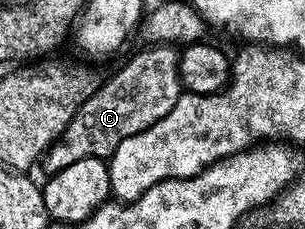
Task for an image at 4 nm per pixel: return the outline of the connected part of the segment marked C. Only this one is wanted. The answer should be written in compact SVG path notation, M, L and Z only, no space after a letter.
M150 45L144 49L111 78L109 76L102 87L78 108L69 126L51 145L41 162L48 175L55 175L82 158L110 159L125 138L155 125L176 105L183 94L178 49L174 45Z

